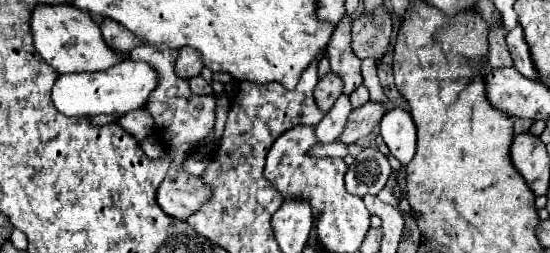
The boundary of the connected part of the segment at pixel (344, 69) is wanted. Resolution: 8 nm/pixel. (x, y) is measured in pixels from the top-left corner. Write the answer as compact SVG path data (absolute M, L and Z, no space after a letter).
M341 18L335 26L331 42L327 46L327 56L331 62L331 70L345 82L345 94L351 94L359 84L363 84L361 60L355 58L351 50L351 18Z

